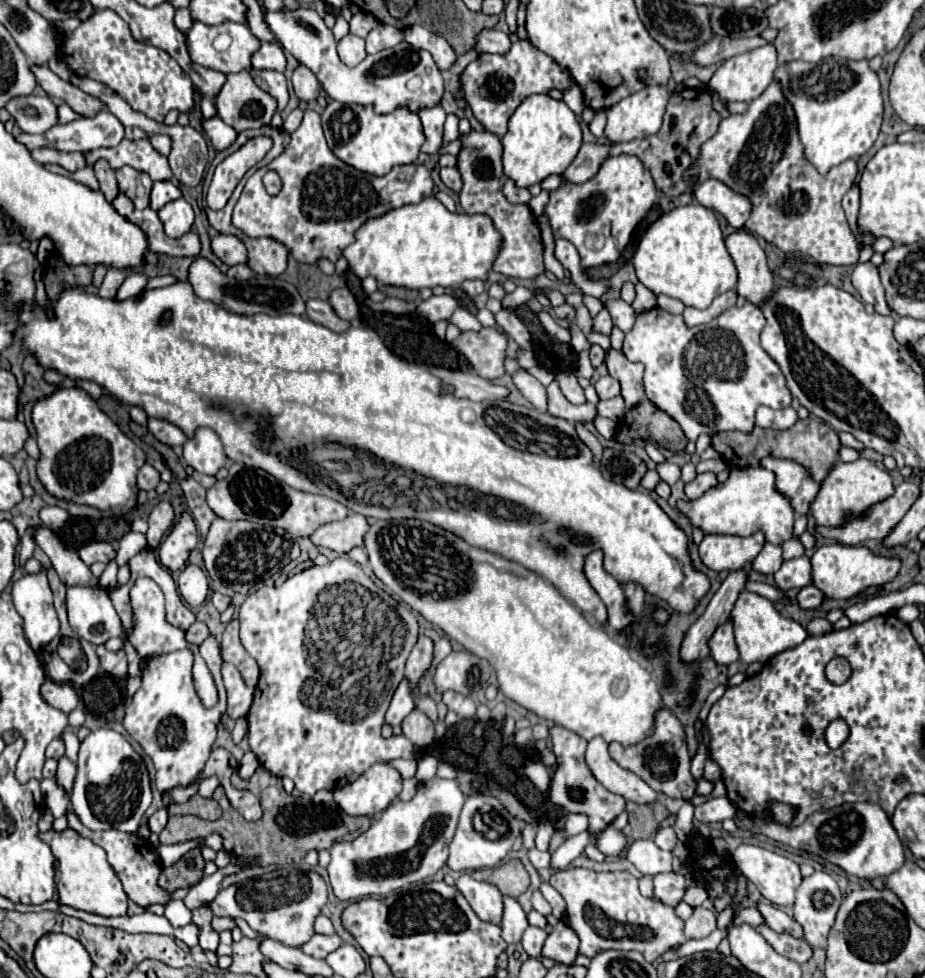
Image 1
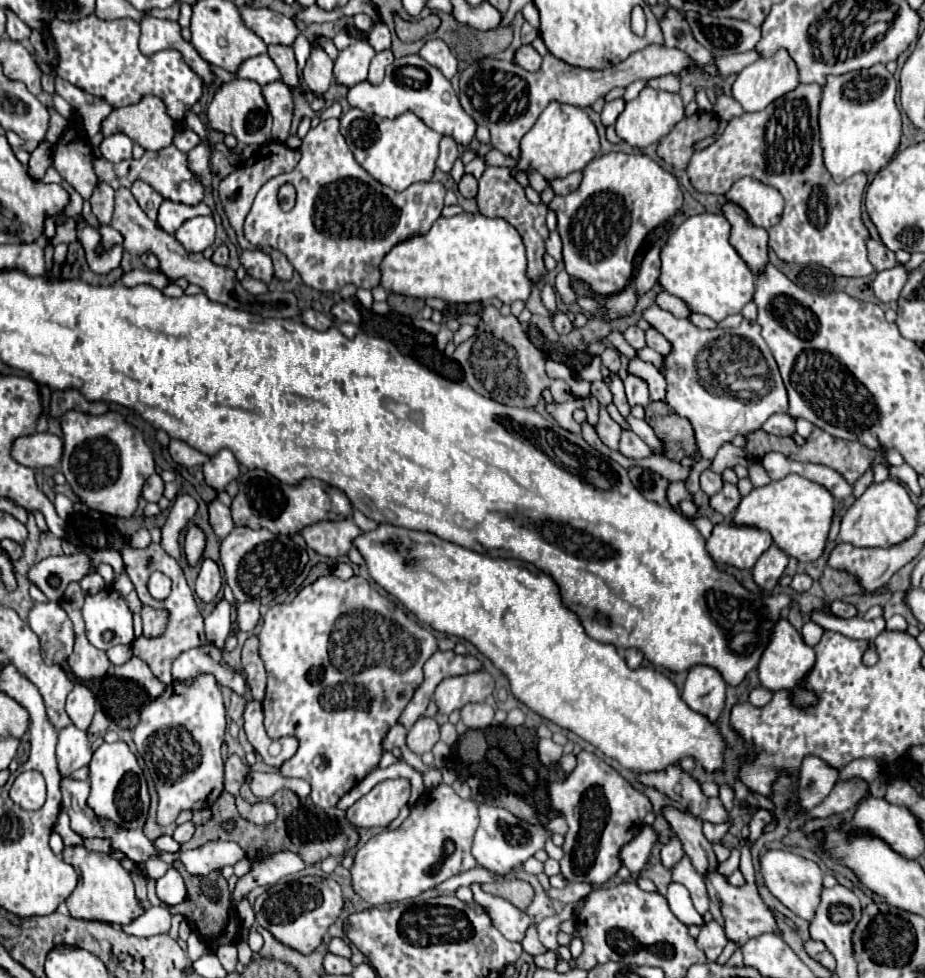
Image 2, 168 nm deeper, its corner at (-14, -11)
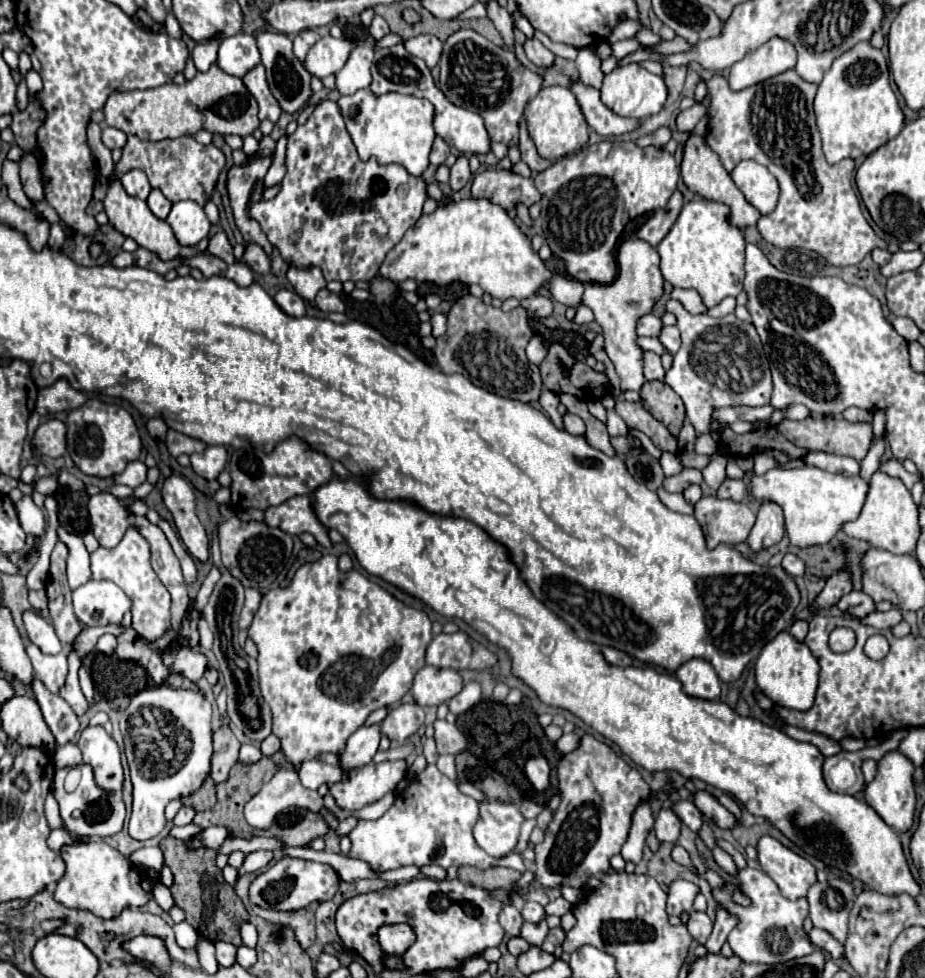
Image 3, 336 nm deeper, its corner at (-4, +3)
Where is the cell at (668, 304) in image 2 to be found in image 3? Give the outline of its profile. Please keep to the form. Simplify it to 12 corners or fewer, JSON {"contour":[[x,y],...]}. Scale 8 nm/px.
{"contour":[[674,288],[670,296],[688,312],[704,314],[696,290]]}

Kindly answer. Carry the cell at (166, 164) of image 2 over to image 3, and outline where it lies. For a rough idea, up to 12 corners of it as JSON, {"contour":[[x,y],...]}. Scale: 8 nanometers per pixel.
{"contour":[[128,136],[116,172],[140,168],[172,200],[204,206],[224,166],[192,136]]}

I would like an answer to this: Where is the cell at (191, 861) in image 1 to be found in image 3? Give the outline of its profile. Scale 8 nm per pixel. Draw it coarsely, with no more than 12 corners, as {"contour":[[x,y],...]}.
{"contour":[[164,838],[172,896],[206,940],[240,946],[250,920],[214,850]]}

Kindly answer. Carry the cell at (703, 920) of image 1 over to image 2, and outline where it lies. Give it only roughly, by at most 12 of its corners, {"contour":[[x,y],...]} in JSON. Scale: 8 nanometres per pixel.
{"contour":[[712,920],[702,924],[696,942],[714,962],[724,950],[724,928]]}

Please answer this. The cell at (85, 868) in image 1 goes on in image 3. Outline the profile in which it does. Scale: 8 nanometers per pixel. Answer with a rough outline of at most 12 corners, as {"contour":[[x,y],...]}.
{"contour":[[106,842],[62,846],[54,898],[100,918],[152,884]]}

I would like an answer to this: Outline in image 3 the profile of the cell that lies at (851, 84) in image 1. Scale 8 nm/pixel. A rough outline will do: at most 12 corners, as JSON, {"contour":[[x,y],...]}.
{"contour":[[868,42],[836,58],[814,114],[828,164],[904,128]]}

